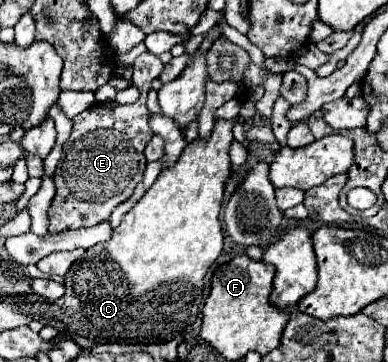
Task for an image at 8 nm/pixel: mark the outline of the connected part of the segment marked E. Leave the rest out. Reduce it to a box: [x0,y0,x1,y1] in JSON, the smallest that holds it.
[49,52,163,234]

